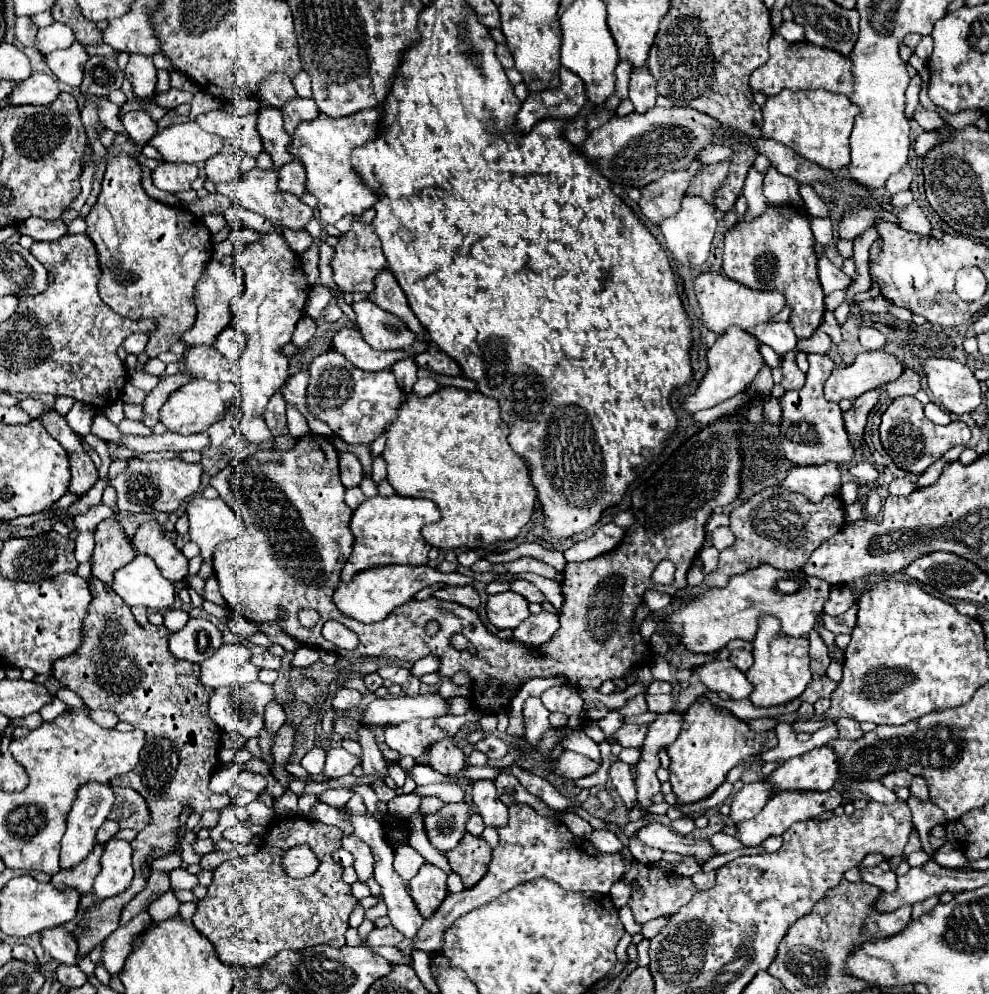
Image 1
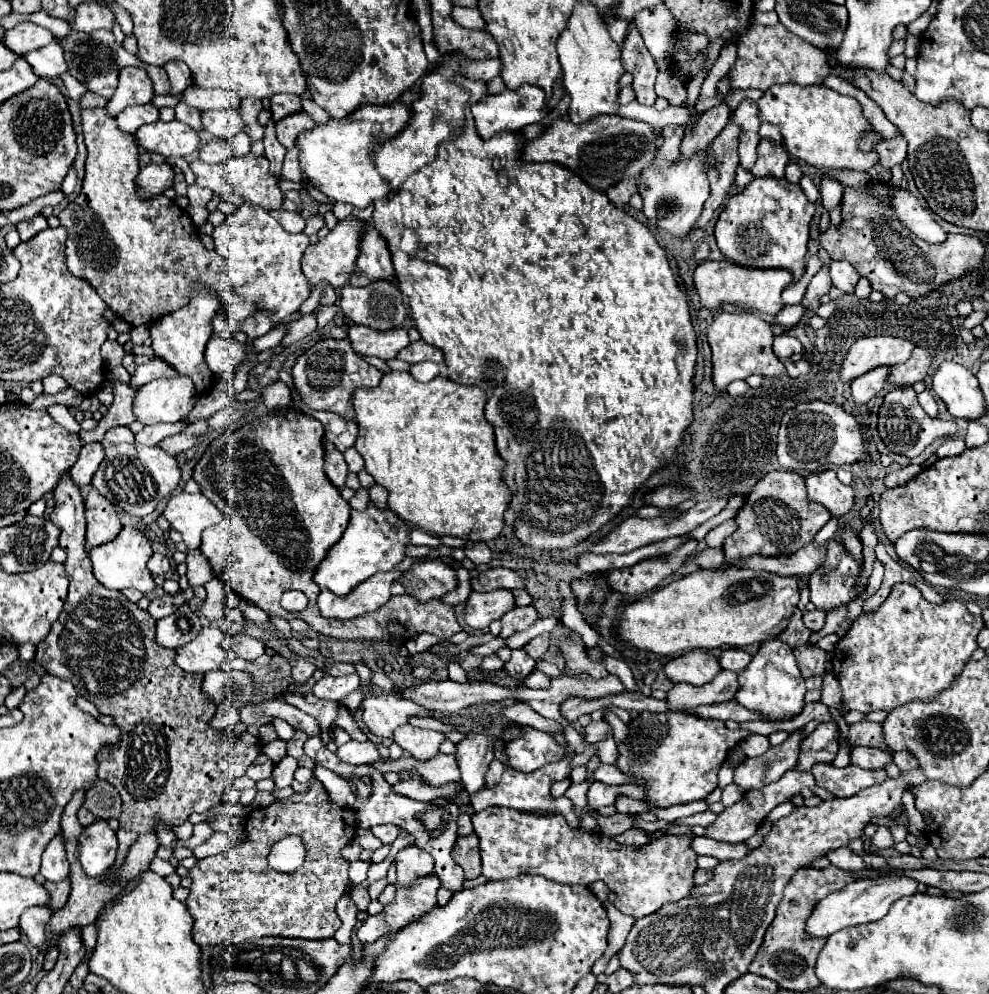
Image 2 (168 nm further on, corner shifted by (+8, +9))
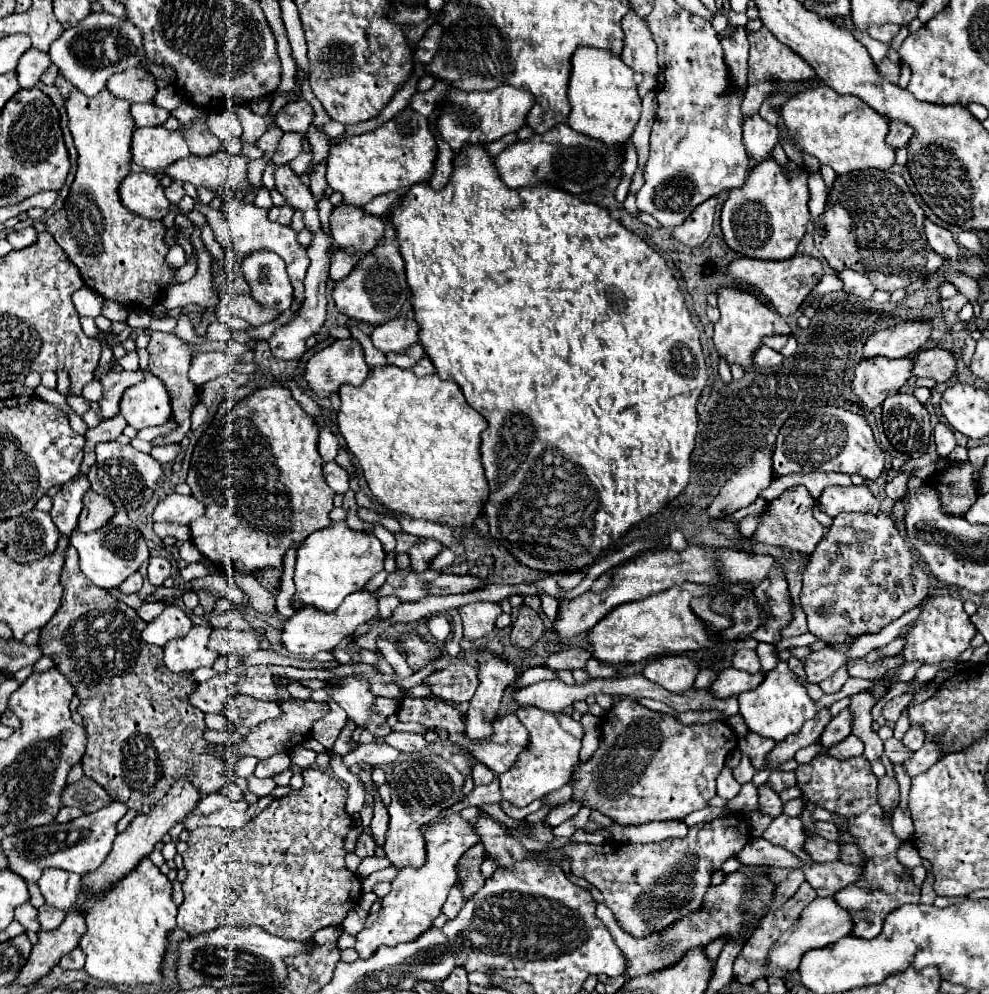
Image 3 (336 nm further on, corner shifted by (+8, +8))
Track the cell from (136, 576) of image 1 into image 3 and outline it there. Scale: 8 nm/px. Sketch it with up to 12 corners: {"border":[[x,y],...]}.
{"border":[[121,508],[69,544],[81,572],[115,588],[139,570],[149,548]]}

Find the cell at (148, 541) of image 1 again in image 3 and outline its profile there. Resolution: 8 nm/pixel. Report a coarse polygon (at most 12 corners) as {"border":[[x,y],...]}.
{"border":[[151,556],[147,580],[161,586],[171,564],[161,556]]}

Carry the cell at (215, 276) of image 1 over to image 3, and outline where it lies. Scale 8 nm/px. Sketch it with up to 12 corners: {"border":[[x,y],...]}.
{"border":[[153,332],[149,370],[171,396],[177,428],[153,446],[179,444],[189,432],[197,386],[187,378],[191,350]]}

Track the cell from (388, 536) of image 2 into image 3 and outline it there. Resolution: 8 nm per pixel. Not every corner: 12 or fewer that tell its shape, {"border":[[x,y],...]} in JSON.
{"border":[[345,522],[297,550],[291,604],[333,612],[383,570],[381,542]]}

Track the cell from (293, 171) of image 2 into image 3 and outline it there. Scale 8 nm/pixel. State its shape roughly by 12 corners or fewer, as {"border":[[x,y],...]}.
{"border":[[307,136],[303,152],[289,164],[297,176],[307,172],[313,158]]}

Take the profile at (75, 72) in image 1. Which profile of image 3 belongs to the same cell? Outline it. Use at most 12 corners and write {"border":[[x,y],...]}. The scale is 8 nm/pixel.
{"border":[[29,48],[15,68],[21,88],[35,88],[49,54]]}

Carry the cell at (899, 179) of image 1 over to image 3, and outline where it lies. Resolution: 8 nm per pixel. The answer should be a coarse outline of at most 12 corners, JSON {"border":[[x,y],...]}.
{"border":[[901,120],[889,122],[887,140],[897,150],[911,140],[913,130]]}

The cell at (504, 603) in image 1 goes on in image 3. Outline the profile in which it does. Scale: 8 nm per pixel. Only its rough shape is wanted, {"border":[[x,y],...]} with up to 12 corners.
{"border":[[497,602],[459,608],[463,638],[477,640],[495,628]]}

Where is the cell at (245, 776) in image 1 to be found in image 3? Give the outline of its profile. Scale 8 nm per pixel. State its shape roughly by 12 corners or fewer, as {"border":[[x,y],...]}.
{"border":[[285,754],[261,760],[253,774],[257,778],[273,778],[291,768]]}

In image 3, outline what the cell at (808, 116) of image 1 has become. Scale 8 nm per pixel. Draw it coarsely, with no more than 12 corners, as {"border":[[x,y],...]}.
{"border":[[817,88],[779,108],[789,140],[837,174],[887,170],[889,120]]}

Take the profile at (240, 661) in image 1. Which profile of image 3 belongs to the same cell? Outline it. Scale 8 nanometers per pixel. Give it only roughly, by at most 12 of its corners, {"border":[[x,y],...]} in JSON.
{"border":[[209,626],[163,646],[173,672],[211,666],[219,654],[207,648]]}

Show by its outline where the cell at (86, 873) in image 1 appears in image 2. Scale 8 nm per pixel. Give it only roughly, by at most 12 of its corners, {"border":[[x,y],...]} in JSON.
{"border":[[71,879],[45,883],[51,893],[49,907],[59,909],[71,893]]}

